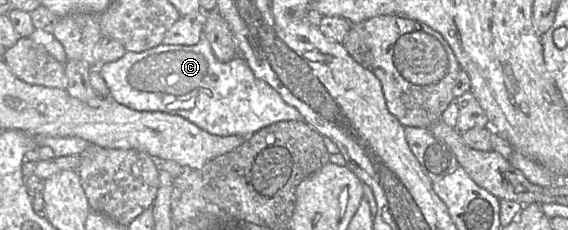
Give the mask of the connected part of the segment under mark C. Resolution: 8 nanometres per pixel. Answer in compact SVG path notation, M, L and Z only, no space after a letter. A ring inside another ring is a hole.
M205 37L194 45L161 43L142 52L126 51L120 59L97 68L114 101L137 111L160 111L182 116L214 135L249 137L276 122L303 120L296 108L288 105L274 88L254 75L242 56L237 55L229 62L219 61Z

